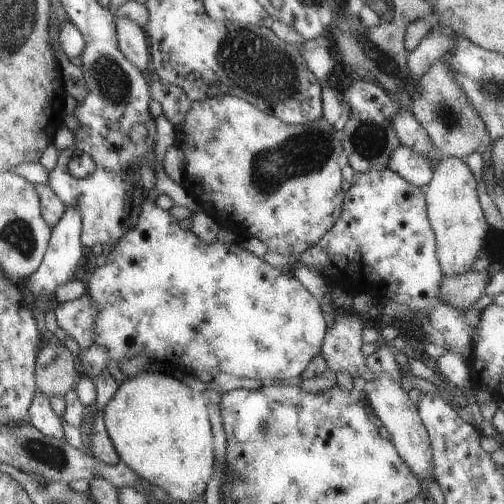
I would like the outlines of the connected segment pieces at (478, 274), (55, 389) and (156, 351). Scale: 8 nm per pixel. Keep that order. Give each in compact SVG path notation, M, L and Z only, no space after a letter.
M493 267L489 271L471 271L462 275L444 276L442 284L441 301L458 306L459 309L467 309L483 294L486 286L492 279L492 272L496 268Z
M54 339L40 349L36 360L36 383L38 390L49 398L67 394L74 388L75 380L82 373L75 366L75 353Z
M153 151L136 167L138 174L138 185L144 190L144 203L142 204L142 213L137 226L129 231L123 239L119 241L114 249L103 257L98 264L95 272L87 284L87 292L98 302L100 311L96 318L95 325L95 344L107 348L110 354L110 361L117 363L123 358L135 358L140 356L148 360L157 360L161 364L167 364L167 367L173 366L175 369L183 370L189 368L197 374L202 372L219 374L226 372L235 377L248 377L261 380L280 379L291 380L297 378L307 370L311 360L322 354L322 348L330 328L327 328L321 304L317 298L297 280L296 277L288 275L282 267L271 266L265 262L263 257L257 257L244 249L241 244L229 243L221 244L206 243L202 241L197 234L191 230L183 230L179 226L179 219L176 219L171 211L162 209L156 201L150 198L150 192L156 183L155 170L153 170Z

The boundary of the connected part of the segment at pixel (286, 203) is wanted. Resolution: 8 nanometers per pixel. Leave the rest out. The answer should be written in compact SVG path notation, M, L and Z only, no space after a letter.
M222 94L206 101L195 101L191 110L186 116L182 125L175 127L176 146L182 150L185 156L185 175L192 178L193 192L199 204L205 204L206 208L213 208L215 216L227 216L227 220L237 224L247 224L248 234L255 237L267 246L269 250L277 251L281 254L292 254L299 256L306 250L314 247L319 241L337 224L341 213L343 212L346 192L343 192L343 168L339 164L339 156L345 153L343 142L343 131L337 130L331 122L327 122L321 117L310 123L300 125L290 125L283 122L275 115L263 112L254 104L243 100L242 98Z

